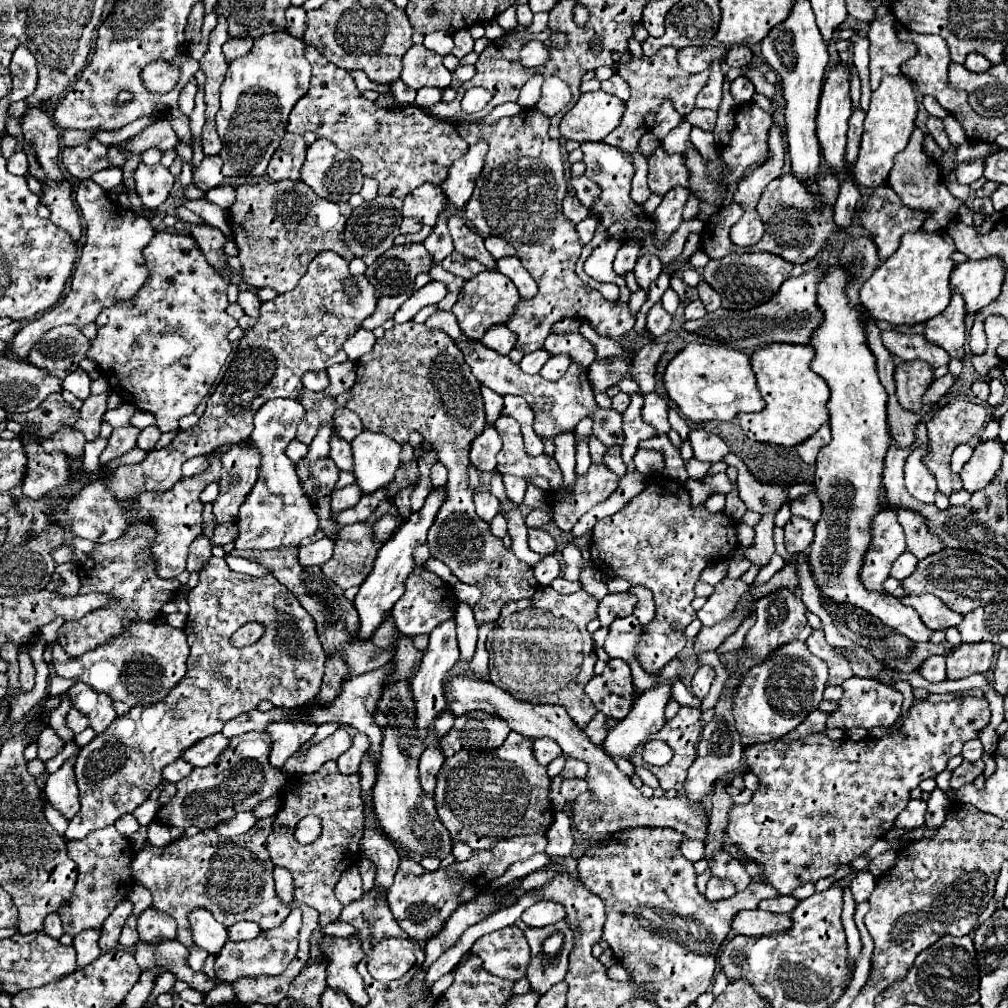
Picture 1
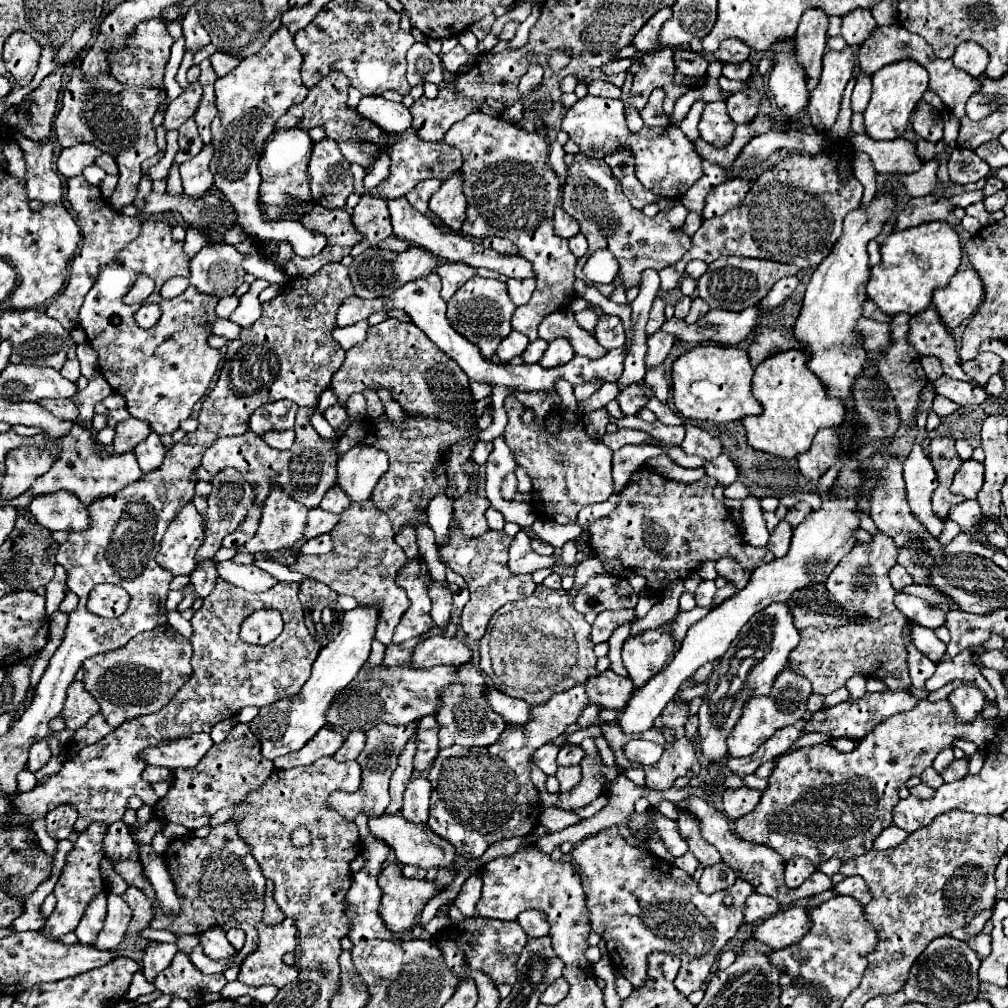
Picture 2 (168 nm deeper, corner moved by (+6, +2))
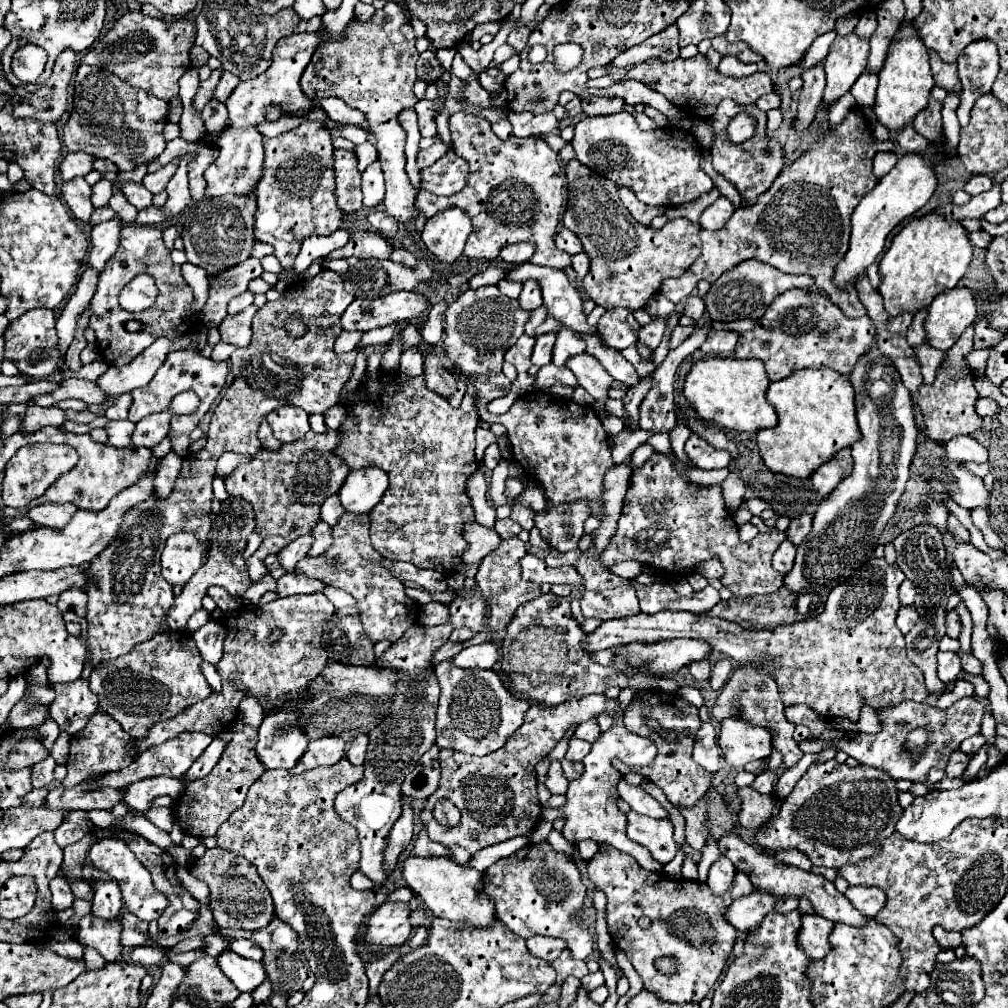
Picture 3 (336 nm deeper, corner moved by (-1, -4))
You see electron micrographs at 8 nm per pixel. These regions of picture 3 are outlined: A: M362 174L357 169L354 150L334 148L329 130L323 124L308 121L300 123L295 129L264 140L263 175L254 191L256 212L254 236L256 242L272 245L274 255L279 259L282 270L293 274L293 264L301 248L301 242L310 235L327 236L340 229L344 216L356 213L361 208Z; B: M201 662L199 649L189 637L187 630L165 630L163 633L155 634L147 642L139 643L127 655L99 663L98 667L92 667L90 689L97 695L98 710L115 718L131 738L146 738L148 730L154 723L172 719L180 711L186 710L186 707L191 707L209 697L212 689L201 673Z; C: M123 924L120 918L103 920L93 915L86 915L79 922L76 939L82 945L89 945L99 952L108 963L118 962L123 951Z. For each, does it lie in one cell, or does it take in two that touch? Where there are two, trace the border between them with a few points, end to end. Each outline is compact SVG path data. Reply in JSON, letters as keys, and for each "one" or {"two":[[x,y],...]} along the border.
{"A":{"two":[[334,148],[332,150],[334,194],[336,204],[344,215]]},"B":"one","C":"one"}

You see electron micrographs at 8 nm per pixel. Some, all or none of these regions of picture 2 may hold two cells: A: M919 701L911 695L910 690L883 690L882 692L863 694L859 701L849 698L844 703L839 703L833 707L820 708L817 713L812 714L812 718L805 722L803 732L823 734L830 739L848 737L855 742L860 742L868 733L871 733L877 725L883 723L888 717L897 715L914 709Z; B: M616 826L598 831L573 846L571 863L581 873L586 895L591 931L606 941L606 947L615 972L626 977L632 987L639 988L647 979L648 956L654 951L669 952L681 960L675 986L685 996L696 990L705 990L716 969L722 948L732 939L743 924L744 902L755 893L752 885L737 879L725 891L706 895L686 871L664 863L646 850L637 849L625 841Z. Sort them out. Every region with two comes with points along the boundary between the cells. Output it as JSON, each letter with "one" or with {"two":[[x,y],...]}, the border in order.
{"A":"one","B":"one"}

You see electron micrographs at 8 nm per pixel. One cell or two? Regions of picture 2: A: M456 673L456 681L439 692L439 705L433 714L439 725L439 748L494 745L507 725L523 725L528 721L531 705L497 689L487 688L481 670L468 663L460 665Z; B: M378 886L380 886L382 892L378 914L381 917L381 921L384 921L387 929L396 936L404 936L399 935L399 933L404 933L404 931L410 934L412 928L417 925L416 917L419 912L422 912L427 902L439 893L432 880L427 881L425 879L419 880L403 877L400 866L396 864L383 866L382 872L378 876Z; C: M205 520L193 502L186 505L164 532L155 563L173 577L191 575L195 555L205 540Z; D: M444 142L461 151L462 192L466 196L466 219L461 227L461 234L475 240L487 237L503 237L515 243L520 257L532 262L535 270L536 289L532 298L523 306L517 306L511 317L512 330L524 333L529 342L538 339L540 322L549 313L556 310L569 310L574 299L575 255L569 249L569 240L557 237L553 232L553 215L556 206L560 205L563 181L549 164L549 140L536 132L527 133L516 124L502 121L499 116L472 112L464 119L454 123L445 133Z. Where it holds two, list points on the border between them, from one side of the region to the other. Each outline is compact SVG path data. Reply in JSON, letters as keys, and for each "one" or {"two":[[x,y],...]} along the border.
{"A":{"two":[[487,688],[485,690],[487,702],[507,724]]},"B":"one","C":"one","D":"one"}

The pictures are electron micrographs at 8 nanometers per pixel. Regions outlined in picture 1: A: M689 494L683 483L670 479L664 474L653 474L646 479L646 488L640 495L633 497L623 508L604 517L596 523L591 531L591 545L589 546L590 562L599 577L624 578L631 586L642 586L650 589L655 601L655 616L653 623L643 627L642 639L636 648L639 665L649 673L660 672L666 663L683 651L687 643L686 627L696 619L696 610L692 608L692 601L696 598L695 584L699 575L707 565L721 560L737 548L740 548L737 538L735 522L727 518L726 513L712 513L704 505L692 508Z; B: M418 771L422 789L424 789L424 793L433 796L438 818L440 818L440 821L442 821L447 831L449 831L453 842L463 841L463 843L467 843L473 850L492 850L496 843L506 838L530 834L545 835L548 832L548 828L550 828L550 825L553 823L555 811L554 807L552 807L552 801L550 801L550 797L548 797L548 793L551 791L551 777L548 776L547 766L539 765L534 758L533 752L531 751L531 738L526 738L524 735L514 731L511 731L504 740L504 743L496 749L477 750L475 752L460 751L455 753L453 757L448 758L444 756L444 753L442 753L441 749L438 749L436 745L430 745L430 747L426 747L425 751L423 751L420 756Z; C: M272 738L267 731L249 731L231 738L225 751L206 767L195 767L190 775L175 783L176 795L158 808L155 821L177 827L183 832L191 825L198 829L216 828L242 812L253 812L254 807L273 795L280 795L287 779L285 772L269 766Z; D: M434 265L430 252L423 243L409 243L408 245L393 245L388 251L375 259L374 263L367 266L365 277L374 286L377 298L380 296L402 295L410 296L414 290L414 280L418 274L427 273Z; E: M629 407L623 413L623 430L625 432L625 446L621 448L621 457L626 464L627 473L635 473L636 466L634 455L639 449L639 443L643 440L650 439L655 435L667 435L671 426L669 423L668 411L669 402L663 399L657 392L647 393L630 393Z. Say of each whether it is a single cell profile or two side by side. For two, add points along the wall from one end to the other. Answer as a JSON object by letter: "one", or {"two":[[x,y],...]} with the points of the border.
{"A":"one","B":{"two":[[446,757],[437,772],[433,795]]},"C":"one","D":"one","E":{"two":[[643,395],[643,403],[640,410],[641,419],[653,428],[655,434]]}}

